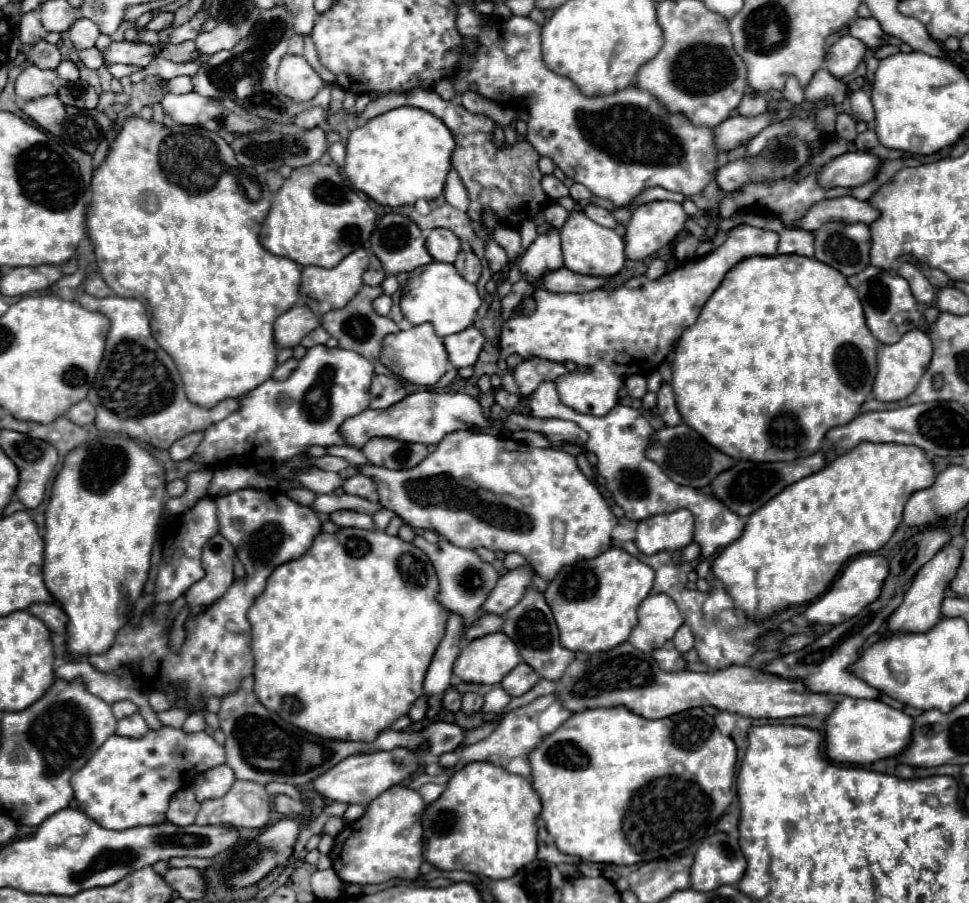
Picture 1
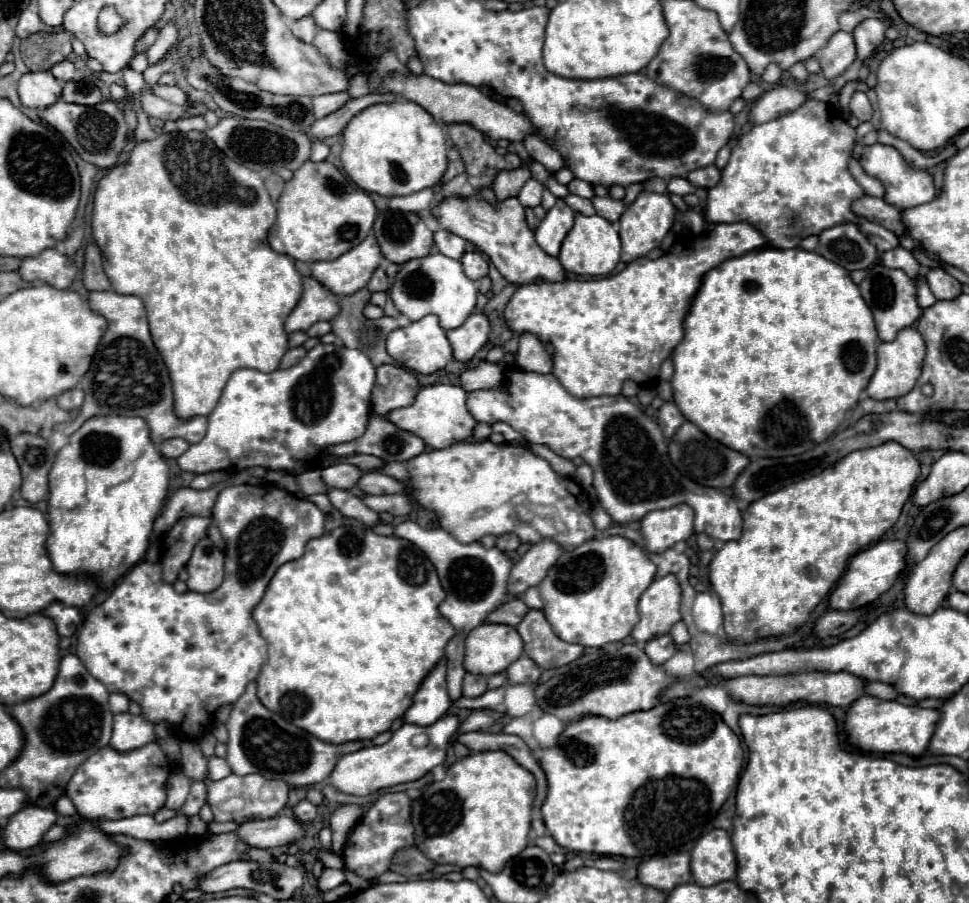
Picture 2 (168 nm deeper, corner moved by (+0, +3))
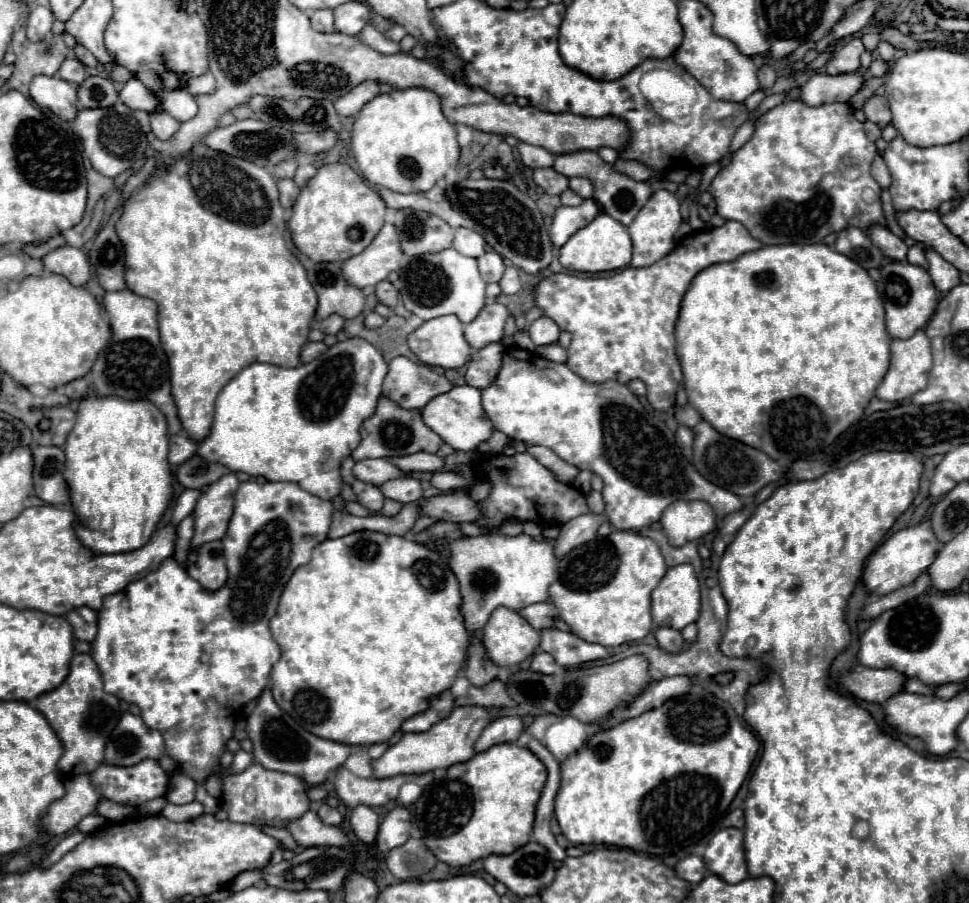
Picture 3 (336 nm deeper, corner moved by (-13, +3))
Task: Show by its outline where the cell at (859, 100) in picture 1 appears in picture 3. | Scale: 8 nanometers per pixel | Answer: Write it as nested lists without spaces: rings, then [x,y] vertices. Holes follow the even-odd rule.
[[[874,95],[864,103],[864,113],[866,113],[866,119],[876,123],[880,129],[884,129],[892,121],[888,101],[886,97],[880,97],[880,95]]]

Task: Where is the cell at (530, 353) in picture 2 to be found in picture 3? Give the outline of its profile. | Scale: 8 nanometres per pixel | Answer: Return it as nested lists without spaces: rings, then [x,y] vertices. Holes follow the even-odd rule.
[[[542,315],[542,317],[538,317],[538,319],[530,325],[528,333],[530,333],[534,345],[548,345],[548,343],[556,343],[556,341],[558,341],[560,329],[558,329],[558,325],[556,325],[550,317]]]

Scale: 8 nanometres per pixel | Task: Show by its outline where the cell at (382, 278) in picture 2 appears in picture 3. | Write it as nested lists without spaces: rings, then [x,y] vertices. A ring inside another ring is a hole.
[[[380,281],[376,285],[376,297],[382,305],[386,305],[390,309],[394,309],[398,303],[398,291],[394,289],[394,285],[390,281]]]

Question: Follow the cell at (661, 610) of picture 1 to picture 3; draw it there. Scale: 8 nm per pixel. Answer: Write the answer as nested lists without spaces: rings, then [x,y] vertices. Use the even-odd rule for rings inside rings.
[[[690,563],[670,567],[652,591],[654,625],[684,629],[700,613],[700,585]]]

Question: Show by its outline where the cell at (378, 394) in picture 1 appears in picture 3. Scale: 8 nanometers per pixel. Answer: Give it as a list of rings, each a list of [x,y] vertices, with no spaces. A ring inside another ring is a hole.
[[[396,357],[388,365],[382,393],[406,409],[422,409],[452,387],[444,375],[432,371],[428,365],[414,363],[408,357]]]

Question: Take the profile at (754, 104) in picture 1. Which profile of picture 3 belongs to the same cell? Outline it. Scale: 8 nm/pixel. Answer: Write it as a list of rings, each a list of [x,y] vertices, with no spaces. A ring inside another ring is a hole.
[[[762,65],[762,67],[758,69],[758,81],[760,81],[760,87],[772,87],[774,81],[776,81],[774,69],[768,67],[768,65]]]

